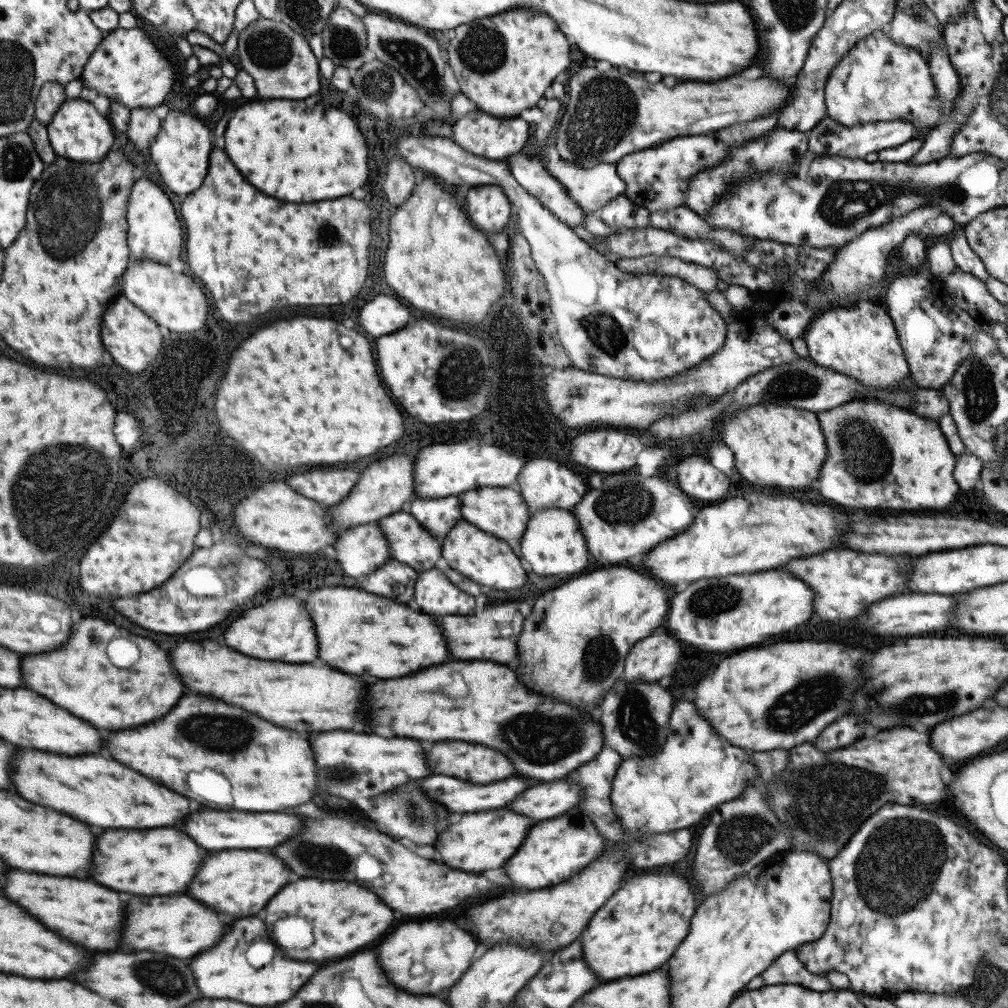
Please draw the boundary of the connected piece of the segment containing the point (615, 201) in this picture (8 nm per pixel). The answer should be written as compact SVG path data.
M623 194L609 200L599 210L599 220L602 220L611 232L647 228L650 226L649 215L646 208L635 206Z

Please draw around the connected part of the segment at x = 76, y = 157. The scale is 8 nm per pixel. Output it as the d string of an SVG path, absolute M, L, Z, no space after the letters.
M64 99L46 124L49 144L56 156L77 162L103 160L113 144L111 125L106 116L97 114L91 103L84 99Z

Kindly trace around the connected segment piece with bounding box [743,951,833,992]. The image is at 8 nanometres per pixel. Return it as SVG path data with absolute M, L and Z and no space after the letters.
M785 951L779 955L759 976L751 978L743 989L755 990L763 986L783 984L801 986L815 992L833 990L825 976L809 972L805 968L794 951Z

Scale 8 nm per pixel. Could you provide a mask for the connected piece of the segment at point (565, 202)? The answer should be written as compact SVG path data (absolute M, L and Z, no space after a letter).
M527 146L525 152L519 151L505 161L517 184L520 184L527 194L538 198L555 220L560 220L568 227L577 224L583 226L583 216L587 215L587 212L583 212L569 198L558 180L545 173L544 164L539 164L535 156L531 156L531 150L527 150Z

